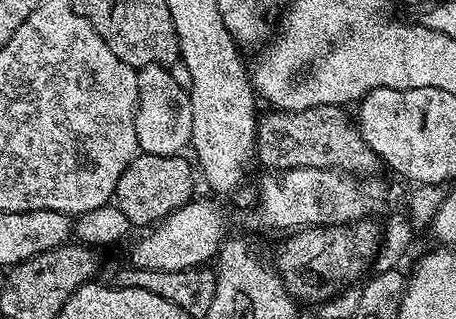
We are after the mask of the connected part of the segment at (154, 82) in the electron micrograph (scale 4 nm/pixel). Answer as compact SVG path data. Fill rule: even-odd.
M162 66L139 67L136 80L138 98L134 128L137 147L154 156L180 154L183 146L185 149L192 141L192 113L187 89L176 83L171 69Z

